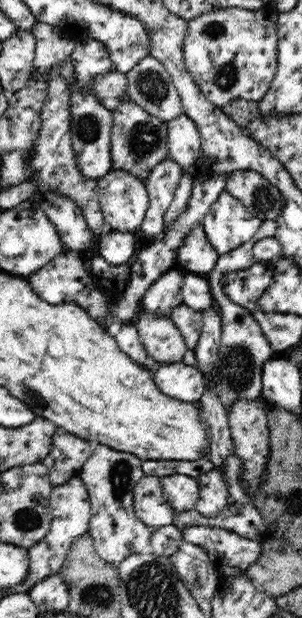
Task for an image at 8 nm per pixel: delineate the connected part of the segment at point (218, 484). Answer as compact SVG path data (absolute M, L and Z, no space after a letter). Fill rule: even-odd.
M212 470L196 478L198 481L199 500L195 510L204 517L216 517L227 506L229 491L222 472Z

